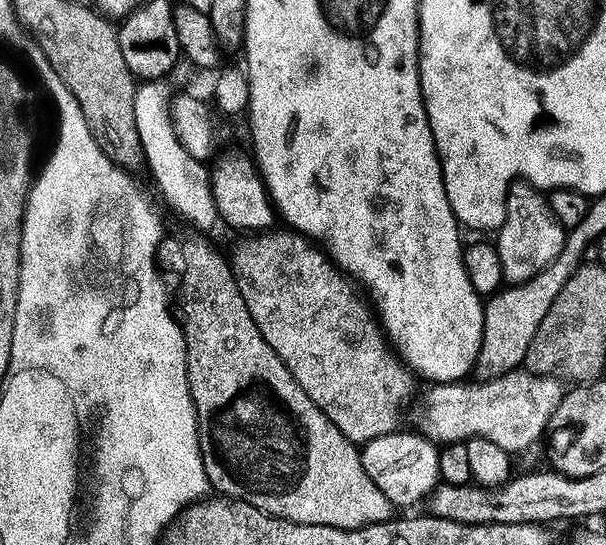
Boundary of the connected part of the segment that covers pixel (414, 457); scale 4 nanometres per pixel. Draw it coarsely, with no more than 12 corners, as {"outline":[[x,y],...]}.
{"outline":[[388,433],[360,448],[364,471],[398,508],[440,482],[438,446]]}

